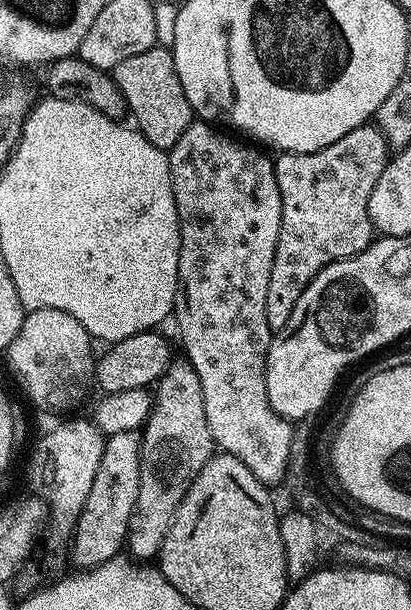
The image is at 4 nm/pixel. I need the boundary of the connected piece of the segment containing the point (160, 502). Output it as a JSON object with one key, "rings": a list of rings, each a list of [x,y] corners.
{"rings":[[[170,360],[152,394],[150,417],[141,431],[140,488],[138,505],[130,518],[128,550],[135,559],[154,560],[164,536],[176,516],[176,508],[184,500],[188,488],[196,480],[200,468],[216,453],[214,437],[204,416],[204,396],[200,376],[189,360]]]}

